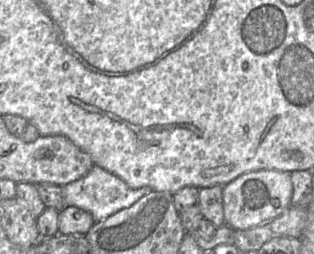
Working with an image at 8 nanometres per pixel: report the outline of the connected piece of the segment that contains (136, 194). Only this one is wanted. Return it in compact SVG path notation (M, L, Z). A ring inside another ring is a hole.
M96 165L84 177L62 186L62 190L66 207L75 206L89 212L95 223L132 206L153 191L150 187L132 189L121 178Z

